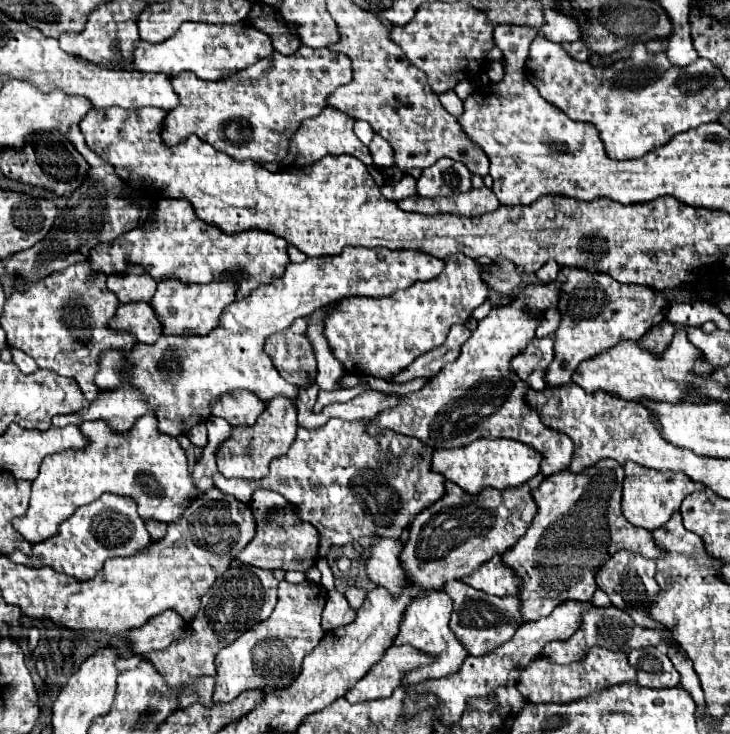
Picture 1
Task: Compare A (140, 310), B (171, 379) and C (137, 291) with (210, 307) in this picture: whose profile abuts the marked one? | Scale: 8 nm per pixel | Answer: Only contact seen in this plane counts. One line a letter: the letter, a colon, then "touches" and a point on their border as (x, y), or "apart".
A: touches (156, 318)
B: touches (203, 334)
C: touches (154, 293)

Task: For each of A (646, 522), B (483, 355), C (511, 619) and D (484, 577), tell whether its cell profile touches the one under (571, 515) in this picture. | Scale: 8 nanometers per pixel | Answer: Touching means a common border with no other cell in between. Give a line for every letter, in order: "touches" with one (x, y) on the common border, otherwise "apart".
A: touches (622, 511)
B: touches (555, 472)
C: touches (519, 608)
D: touches (513, 573)

